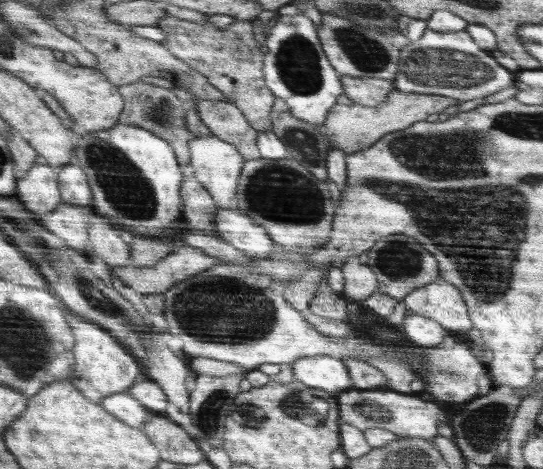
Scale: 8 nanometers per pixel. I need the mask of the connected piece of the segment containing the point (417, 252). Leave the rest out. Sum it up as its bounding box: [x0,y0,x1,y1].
[366,234,439,300]

